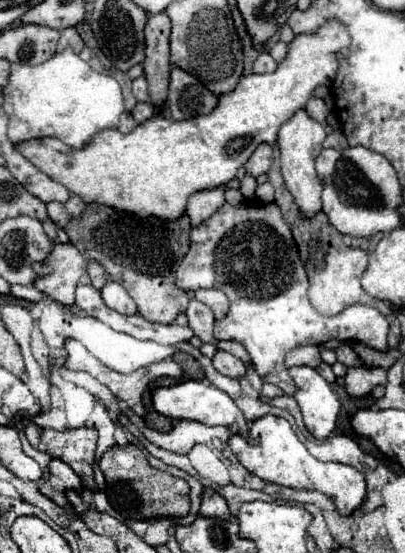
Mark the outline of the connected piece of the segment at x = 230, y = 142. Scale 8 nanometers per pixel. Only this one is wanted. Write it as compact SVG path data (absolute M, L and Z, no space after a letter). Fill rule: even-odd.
M331 20L321 26L315 34L301 34L289 44L289 54L273 74L249 74L239 80L233 92L227 92L219 98L219 104L207 116L197 116L191 120L171 120L165 116L151 116L143 124L139 124L133 132L121 134L119 130L103 130L97 132L91 144L83 150L67 150L67 146L57 138L41 138L27 140L19 144L19 152L27 156L39 170L43 170L49 178L63 184L71 194L81 196L83 202L97 202L121 212L129 212L141 218L161 218L161 220L177 220L183 216L187 198L195 192L225 186L235 178L237 170L249 160L253 150L261 144L275 144L279 126L289 120L297 110L305 108L307 100L313 96L317 86L331 86L337 72L337 52L347 56L351 36L347 28Z

